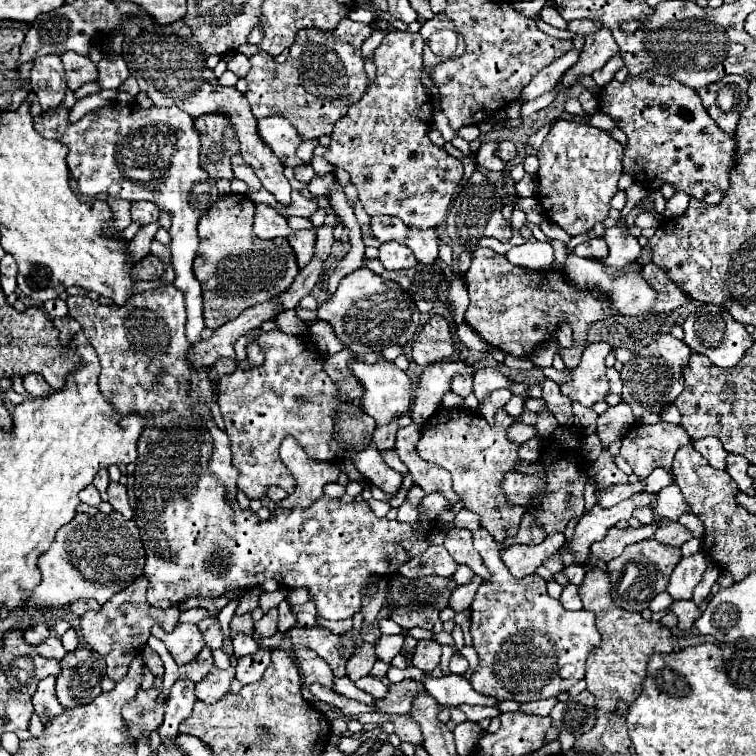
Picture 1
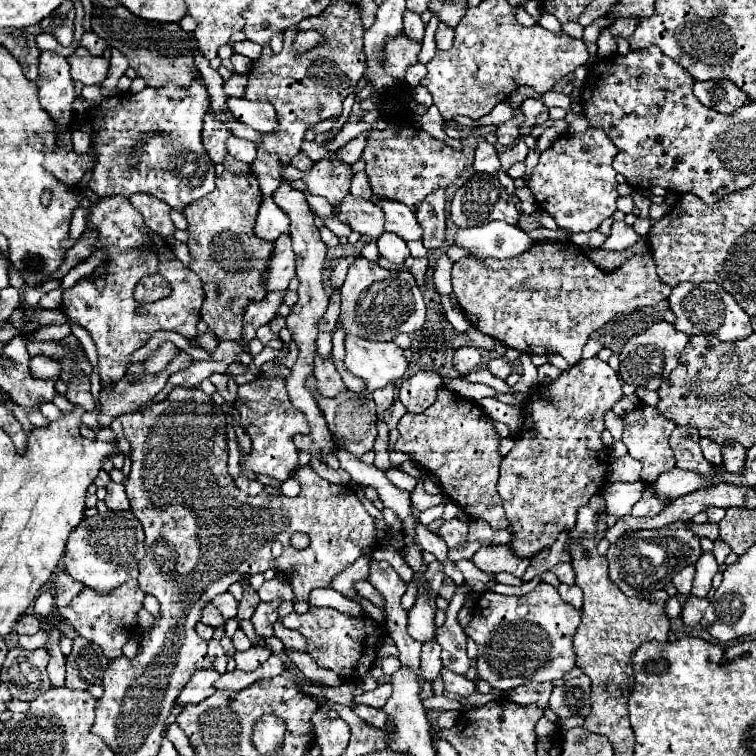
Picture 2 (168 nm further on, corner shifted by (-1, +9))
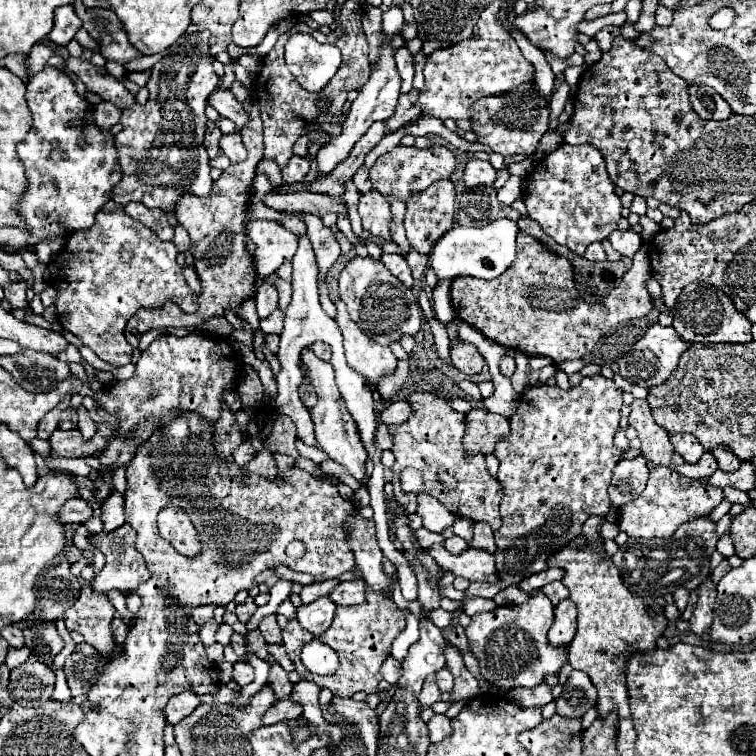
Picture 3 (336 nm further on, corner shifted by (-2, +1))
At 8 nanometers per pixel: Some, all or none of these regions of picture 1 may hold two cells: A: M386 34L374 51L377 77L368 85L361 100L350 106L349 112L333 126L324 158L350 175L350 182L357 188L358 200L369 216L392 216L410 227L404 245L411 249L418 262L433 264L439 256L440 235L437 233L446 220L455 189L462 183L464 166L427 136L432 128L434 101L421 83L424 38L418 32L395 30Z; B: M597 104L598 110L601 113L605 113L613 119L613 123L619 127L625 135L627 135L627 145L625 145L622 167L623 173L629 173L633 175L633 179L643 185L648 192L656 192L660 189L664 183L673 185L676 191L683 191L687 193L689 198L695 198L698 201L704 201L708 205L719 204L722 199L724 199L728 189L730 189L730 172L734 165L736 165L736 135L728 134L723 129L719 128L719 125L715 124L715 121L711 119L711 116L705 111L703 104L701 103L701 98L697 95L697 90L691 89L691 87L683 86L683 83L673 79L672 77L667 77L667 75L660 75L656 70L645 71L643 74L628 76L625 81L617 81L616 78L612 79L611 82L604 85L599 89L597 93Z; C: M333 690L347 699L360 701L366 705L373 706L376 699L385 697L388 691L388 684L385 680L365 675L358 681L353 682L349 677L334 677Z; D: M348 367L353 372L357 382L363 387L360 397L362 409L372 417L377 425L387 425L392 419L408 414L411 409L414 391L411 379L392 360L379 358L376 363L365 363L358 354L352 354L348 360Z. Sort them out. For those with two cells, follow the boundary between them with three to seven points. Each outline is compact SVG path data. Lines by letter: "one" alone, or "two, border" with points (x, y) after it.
A: two, border (410, 228), (426, 229), (437, 227), (439, 229)
B: one
C: two, border (355, 682), (354, 684), (358, 688), (375, 699)
D: one

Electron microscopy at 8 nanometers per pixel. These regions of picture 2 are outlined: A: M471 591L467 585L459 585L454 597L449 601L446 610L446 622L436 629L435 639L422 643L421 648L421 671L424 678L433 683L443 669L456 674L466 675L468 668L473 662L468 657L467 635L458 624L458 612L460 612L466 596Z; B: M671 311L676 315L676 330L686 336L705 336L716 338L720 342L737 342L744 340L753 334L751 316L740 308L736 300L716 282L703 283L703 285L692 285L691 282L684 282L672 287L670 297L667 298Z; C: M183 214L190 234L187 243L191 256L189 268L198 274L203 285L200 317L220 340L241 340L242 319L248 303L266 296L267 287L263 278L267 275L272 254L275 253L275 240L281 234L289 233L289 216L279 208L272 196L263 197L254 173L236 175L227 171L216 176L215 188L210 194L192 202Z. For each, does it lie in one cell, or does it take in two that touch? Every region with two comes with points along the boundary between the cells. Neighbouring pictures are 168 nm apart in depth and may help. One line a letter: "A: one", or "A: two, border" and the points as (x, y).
A: two, border (435, 639), (440, 647), (440, 659), (443, 668)
B: one
C: two, border (263, 197), (257, 210), (253, 229), (260, 237), (274, 241)

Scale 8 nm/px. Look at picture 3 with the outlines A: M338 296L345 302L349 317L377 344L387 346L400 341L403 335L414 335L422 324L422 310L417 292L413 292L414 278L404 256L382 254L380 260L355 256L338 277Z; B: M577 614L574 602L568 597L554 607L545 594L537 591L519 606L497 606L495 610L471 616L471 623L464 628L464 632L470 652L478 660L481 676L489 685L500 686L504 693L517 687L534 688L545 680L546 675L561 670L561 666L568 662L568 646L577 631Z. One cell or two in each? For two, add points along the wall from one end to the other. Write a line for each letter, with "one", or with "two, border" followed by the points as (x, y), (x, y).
A: two, border (380, 259), (393, 275), (411, 289)
B: two, border (554, 607), (553, 621), (546, 633), (547, 641), (553, 646), (563, 646), (567, 649)

